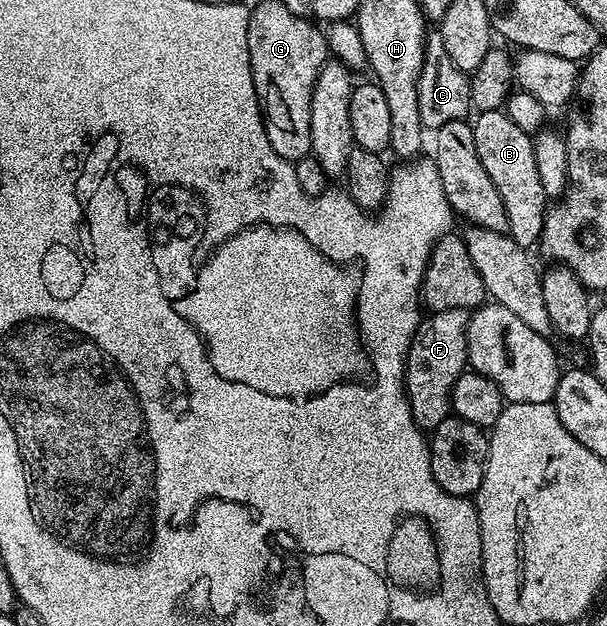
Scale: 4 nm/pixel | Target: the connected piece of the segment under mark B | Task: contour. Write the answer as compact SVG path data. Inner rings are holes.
M502 109L484 111L475 118L472 124L476 135L476 155L480 155L480 163L484 171L488 171L488 179L496 183L500 199L504 199L506 233L522 249L529 250L530 245L537 246L541 240L548 208L546 192L544 187L540 187L540 171L536 171L536 155L532 155L534 138L520 131L520 127L516 127Z

